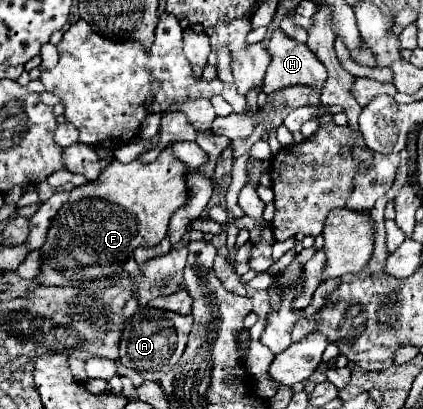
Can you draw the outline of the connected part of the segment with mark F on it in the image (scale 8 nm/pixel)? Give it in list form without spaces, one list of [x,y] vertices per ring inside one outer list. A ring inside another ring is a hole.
[[[172,144],[160,150],[158,158],[154,162],[140,162],[132,160],[128,164],[122,164],[114,160],[108,164],[100,178],[96,182],[88,182],[84,186],[78,186],[70,192],[68,202],[60,208],[58,216],[54,218],[48,238],[42,246],[44,258],[42,258],[42,272],[38,280],[46,286],[74,286],[74,288],[92,288],[92,290],[104,290],[114,286],[118,280],[118,270],[124,266],[126,258],[138,248],[138,246],[156,246],[166,234],[168,234],[168,222],[172,214],[184,206],[188,200],[188,184],[186,184],[186,164],[178,160],[172,154]]]

